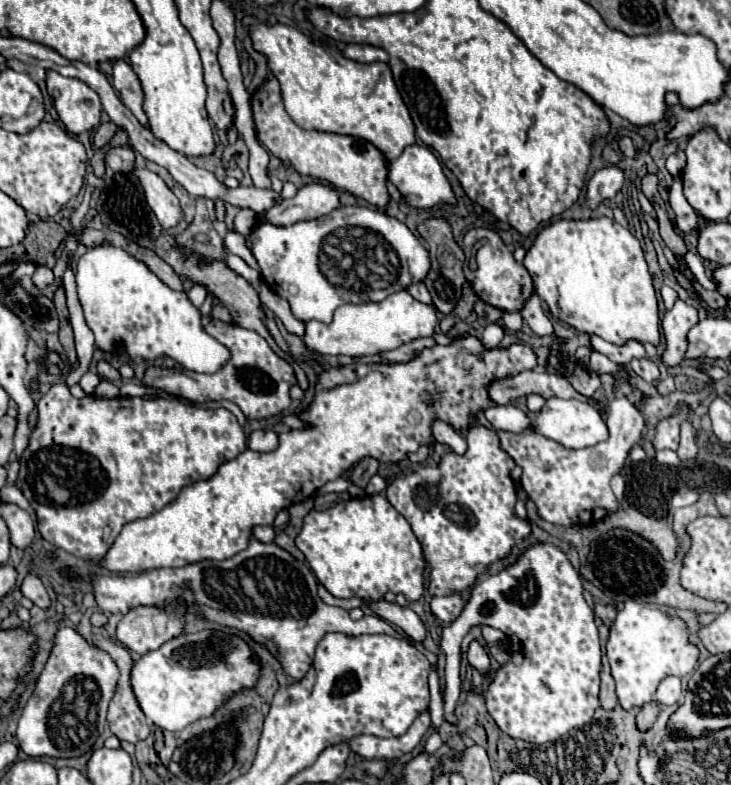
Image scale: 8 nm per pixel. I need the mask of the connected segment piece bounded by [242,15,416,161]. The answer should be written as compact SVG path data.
M244 15L242 25L248 29L252 47L268 59L268 69L280 81L286 113L294 119L296 125L300 125L302 129L308 129L308 131L326 131L326 133L362 137L366 141L374 143L388 161L396 159L406 145L416 141L414 123L408 115L406 105L402 103L400 93L396 91L390 67L386 63L358 63L358 61L346 59L338 49L316 45L302 31L288 27L284 23L268 25L252 15Z

